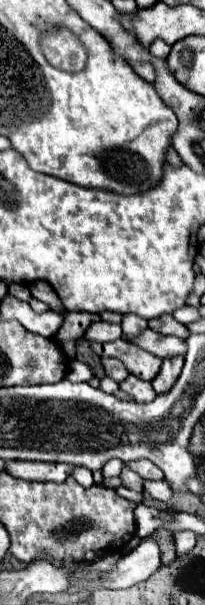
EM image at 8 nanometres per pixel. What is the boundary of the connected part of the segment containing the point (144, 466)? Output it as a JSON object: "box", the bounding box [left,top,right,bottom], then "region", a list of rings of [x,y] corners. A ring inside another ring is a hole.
{"box":[128,461,164,479],"region":[[[138,461],[138,463],[128,463],[128,467],[132,471],[136,471],[142,479],[164,479],[164,475],[160,473],[160,467],[156,467],[150,461]]]}

